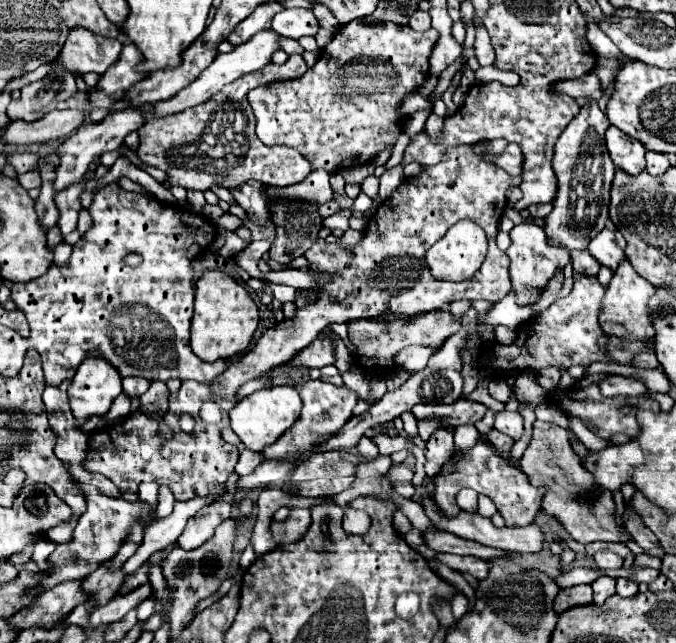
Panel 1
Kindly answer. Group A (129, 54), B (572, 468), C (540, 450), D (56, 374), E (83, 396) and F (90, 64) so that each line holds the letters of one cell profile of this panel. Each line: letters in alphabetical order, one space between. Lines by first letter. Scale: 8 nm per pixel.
A
B C
D
E
F

